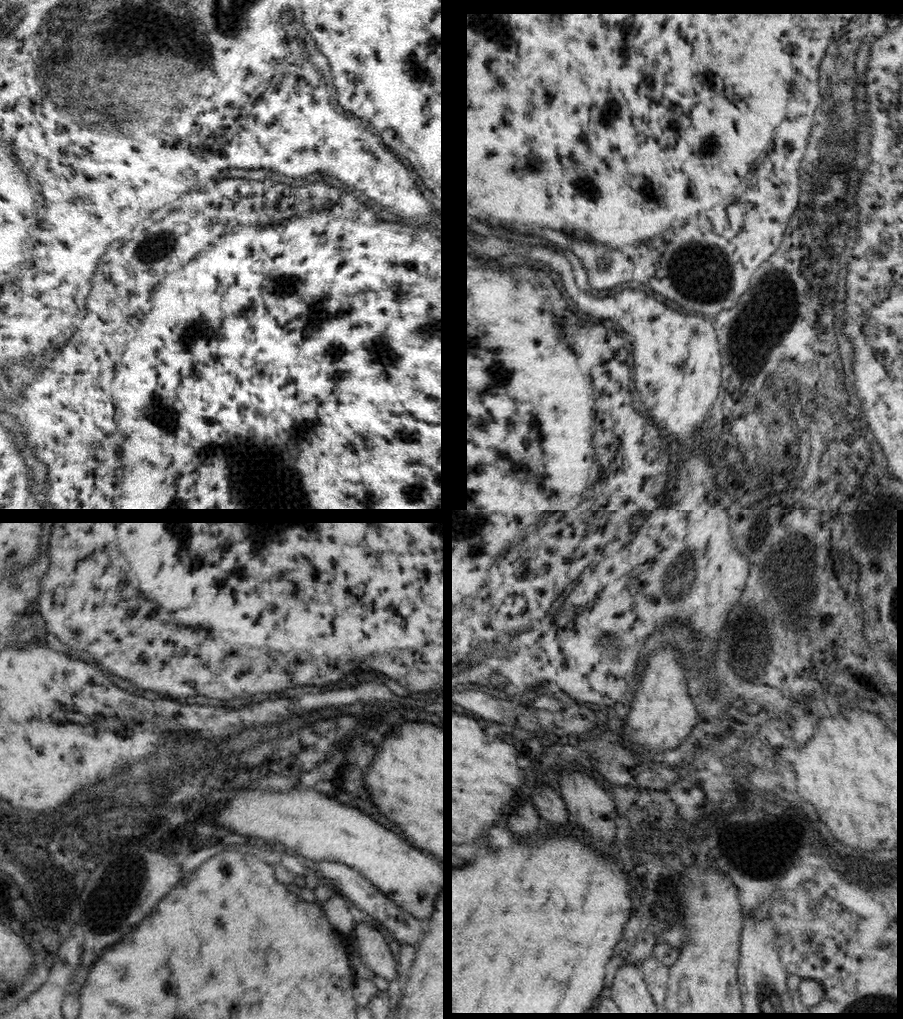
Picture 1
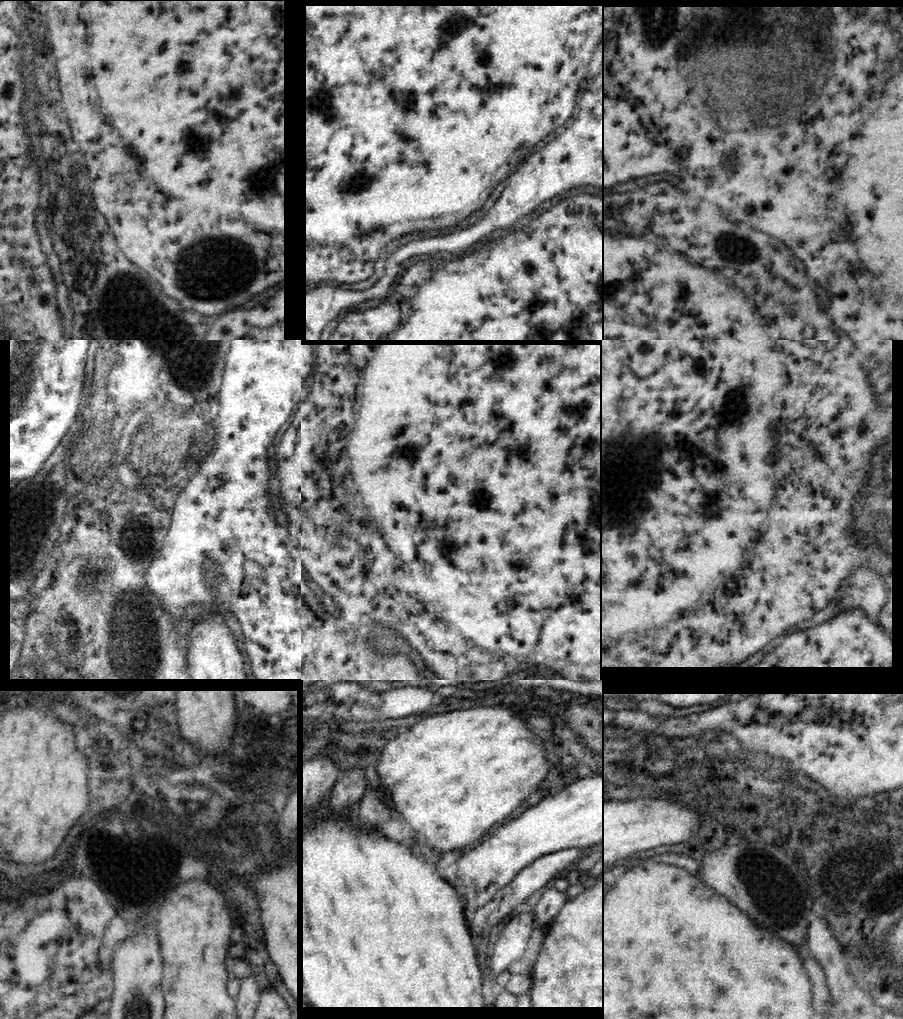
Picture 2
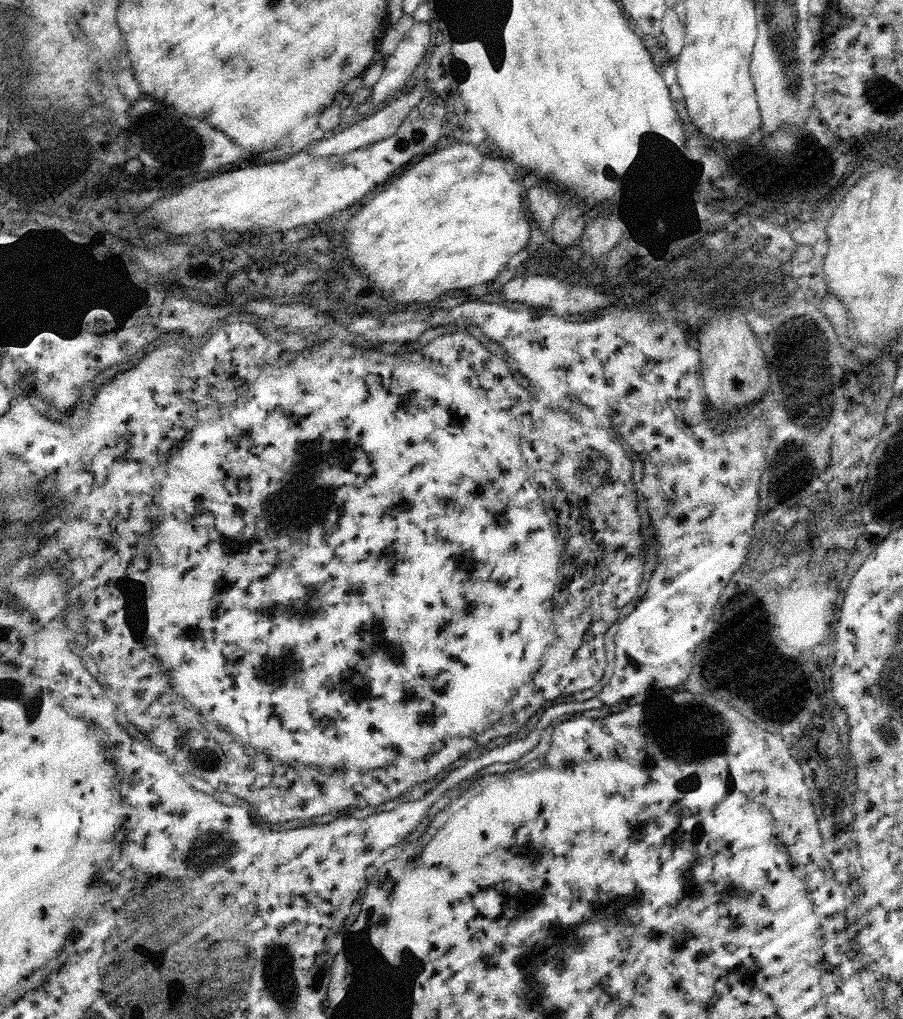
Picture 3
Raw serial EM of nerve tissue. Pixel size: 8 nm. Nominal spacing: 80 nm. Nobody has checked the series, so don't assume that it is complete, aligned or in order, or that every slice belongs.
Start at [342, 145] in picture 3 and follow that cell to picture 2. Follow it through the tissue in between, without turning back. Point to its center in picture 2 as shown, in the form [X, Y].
[533, 876]

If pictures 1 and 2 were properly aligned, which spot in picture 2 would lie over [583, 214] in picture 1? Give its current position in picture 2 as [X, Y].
[363, 207]

